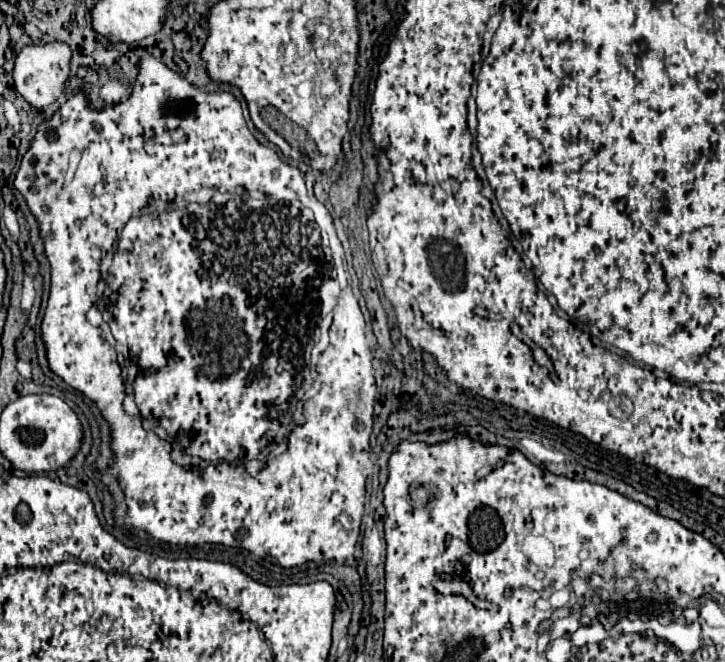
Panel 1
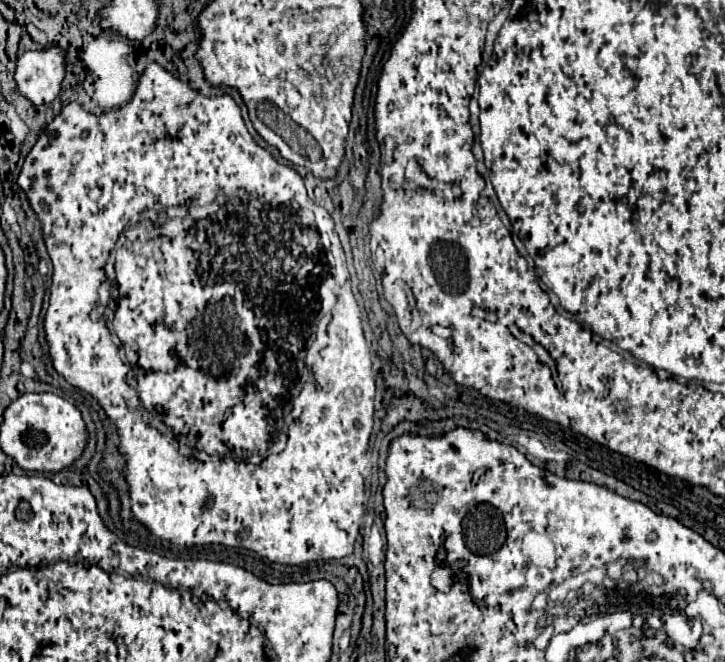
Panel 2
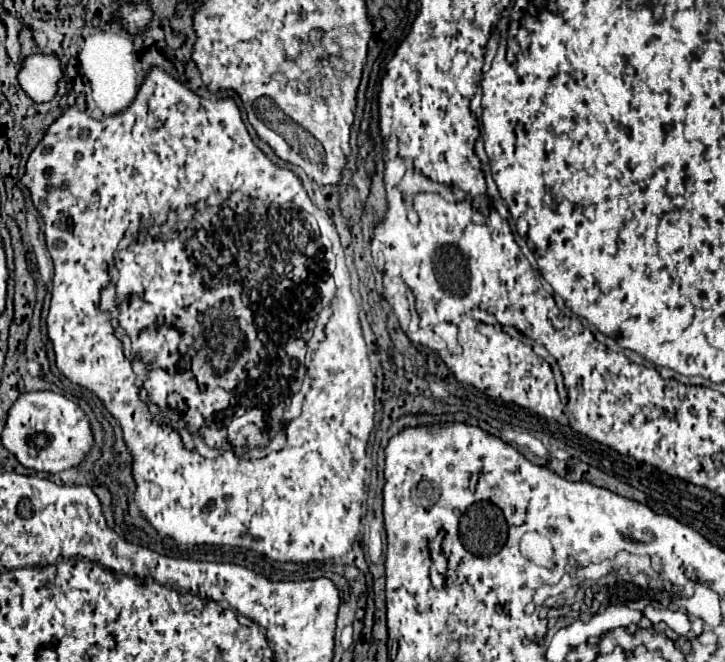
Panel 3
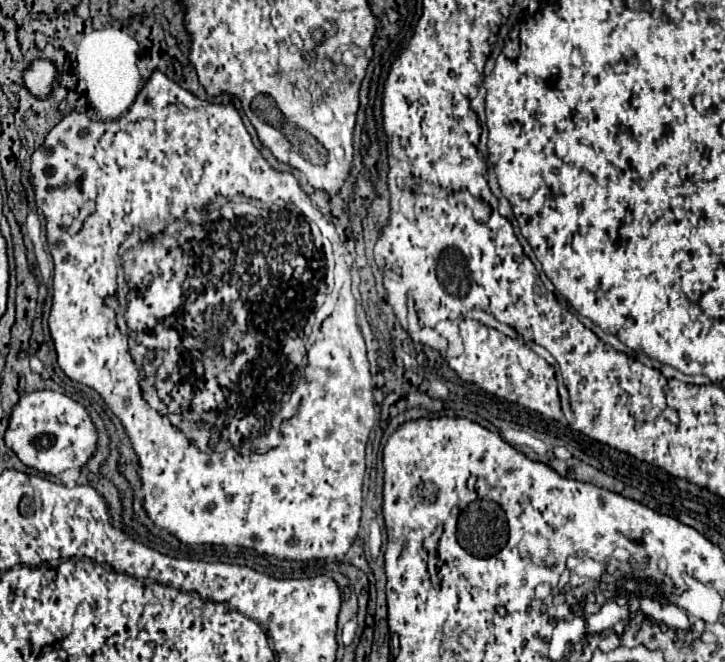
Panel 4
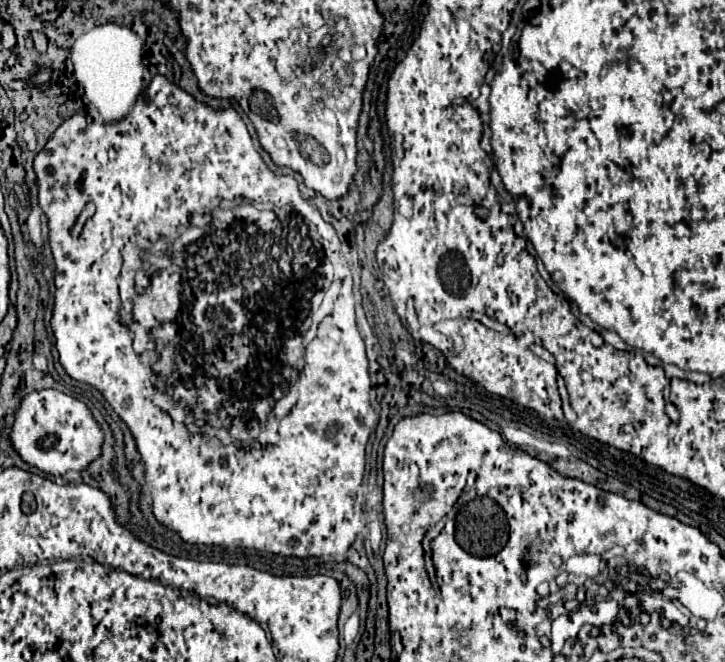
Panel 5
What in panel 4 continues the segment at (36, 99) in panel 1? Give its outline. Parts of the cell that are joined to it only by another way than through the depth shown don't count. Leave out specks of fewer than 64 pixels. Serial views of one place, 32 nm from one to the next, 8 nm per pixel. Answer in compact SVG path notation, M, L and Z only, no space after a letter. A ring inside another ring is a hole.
M34 60L30 68L24 72L24 86L38 98L46 98L52 90L52 80L56 76L56 68L48 60Z

